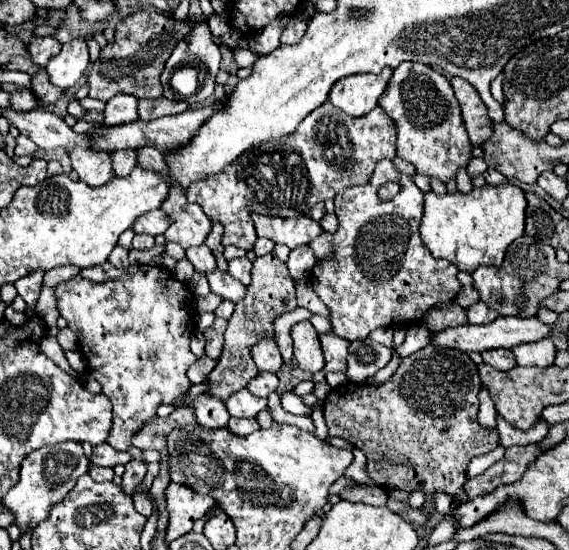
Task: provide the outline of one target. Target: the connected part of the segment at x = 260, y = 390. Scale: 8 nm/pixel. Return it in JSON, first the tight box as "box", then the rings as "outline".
{"box":[247,373,279,397],"outline":[[[259,373],[259,375],[253,377],[253,379],[249,381],[249,385],[247,385],[249,393],[255,395],[255,397],[267,397],[269,393],[277,391],[277,387],[279,387],[279,379],[277,379],[277,375],[273,375],[273,373]]]}

